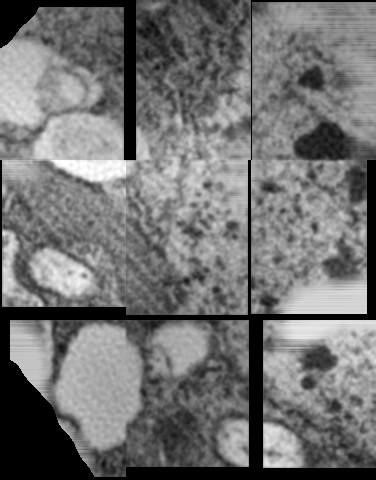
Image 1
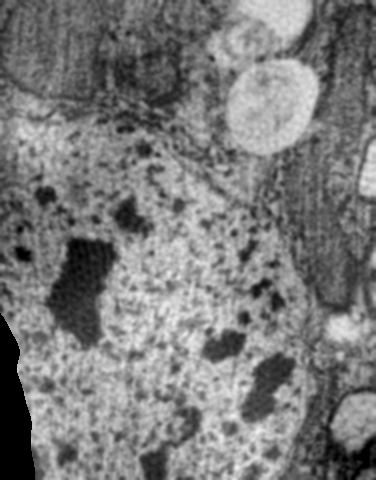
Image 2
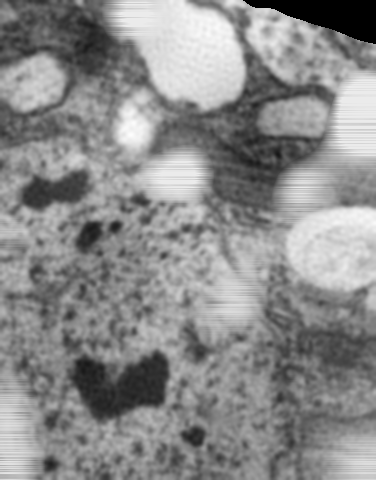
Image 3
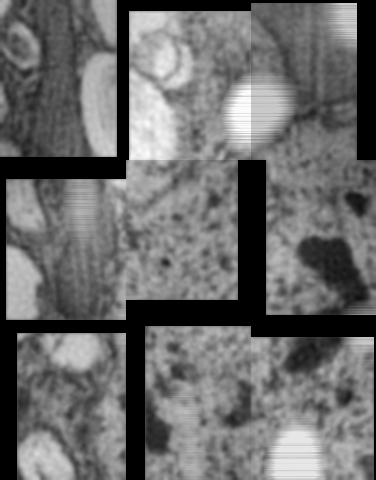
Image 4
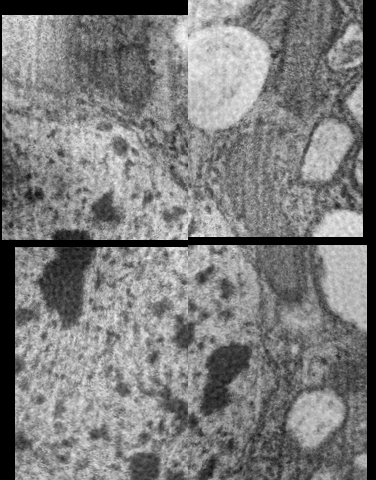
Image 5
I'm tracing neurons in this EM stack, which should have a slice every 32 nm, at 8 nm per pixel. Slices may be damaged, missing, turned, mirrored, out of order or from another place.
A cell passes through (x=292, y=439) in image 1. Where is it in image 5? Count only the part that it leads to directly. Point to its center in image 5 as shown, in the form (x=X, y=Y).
(x=313, y=417)

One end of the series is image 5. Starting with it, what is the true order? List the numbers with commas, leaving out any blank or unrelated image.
5, 2, 3, 4, 1

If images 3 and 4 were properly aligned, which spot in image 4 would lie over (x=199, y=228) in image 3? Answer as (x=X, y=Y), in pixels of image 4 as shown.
(x=130, y=231)

